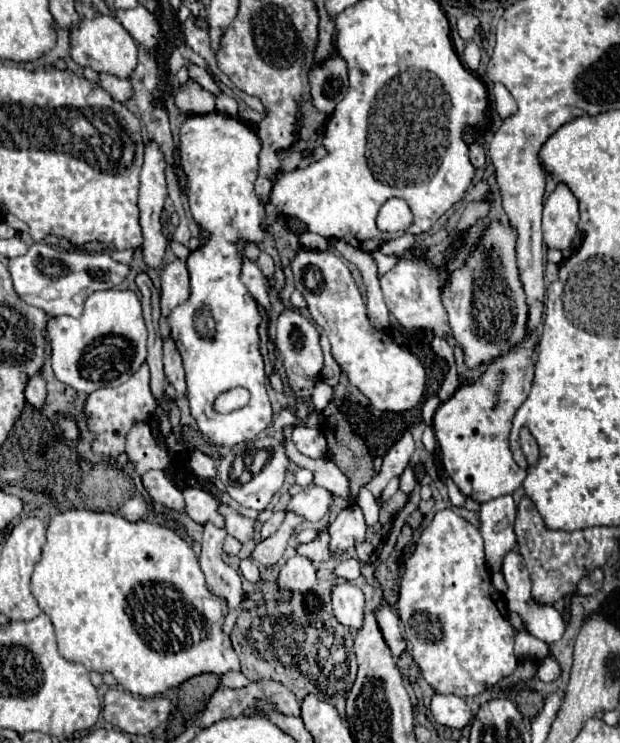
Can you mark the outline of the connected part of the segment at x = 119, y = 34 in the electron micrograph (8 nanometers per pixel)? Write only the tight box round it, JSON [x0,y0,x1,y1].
[69,16,137,78]

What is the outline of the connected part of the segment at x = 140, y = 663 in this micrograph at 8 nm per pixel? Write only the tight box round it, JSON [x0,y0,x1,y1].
[31,510,239,698]

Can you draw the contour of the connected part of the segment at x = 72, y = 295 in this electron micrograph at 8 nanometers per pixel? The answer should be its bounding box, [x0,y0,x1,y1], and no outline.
[7,242,129,318]

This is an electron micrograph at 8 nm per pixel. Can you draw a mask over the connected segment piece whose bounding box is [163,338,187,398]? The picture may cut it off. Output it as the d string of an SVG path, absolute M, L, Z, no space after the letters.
M171 338L163 344L163 356L165 356L165 376L167 376L169 384L175 388L177 398L185 398L187 386L185 386L181 356L179 356L177 346L175 346L175 342Z

